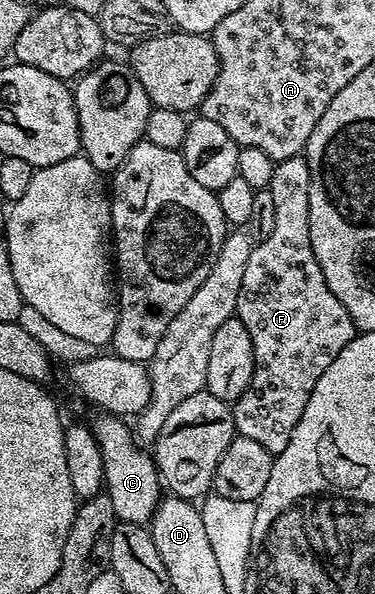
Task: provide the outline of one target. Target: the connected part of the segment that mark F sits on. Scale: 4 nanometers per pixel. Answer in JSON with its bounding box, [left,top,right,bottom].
[233,155,357,454]

